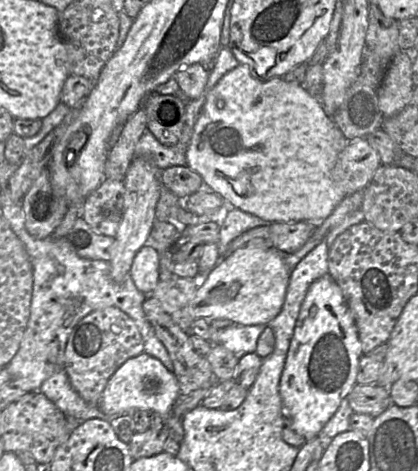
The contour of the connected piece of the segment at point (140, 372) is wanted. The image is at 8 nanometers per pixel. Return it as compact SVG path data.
M142 352L125 361L109 378L98 403L99 409L108 416L131 415L135 411L157 413L163 419L169 419L170 437L181 443L184 437L182 420L170 417L172 407L180 396L178 381L173 372L163 363Z

